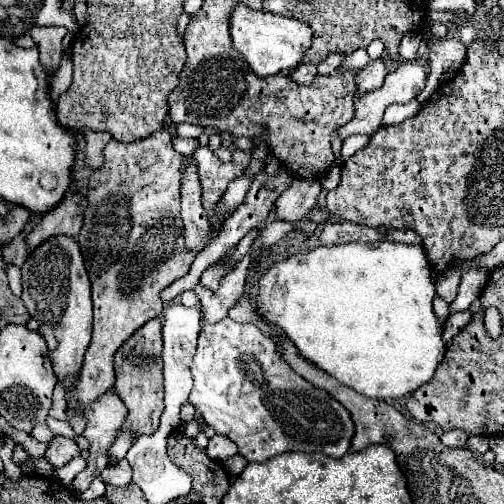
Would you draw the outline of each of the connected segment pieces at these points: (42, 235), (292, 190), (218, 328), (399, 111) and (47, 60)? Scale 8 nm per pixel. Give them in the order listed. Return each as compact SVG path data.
M68 192L66 198L48 214L42 216L42 222L34 226L34 230L26 236L28 252L44 244L48 238L54 236L70 236L76 238L82 228L82 212L86 208L86 198L74 192Z
M296 178L286 192L276 200L276 216L284 222L306 220L316 208L322 184L314 178Z
M224 318L216 324L202 322L198 350L190 370L194 388L188 402L200 412L204 422L214 428L216 434L230 438L238 446L238 454L242 454L248 462L264 462L272 456L292 450L320 452L330 458L342 458L350 450L354 436L354 422L350 412L328 392L322 392L302 376L294 374L294 370L278 352L278 346L254 324L238 324L230 318Z
M414 100L410 104L400 104L400 106L388 106L384 112L384 124L400 124L406 118L412 118L420 110L420 102Z
M36 26L32 28L30 36L36 42L38 50L40 50L40 62L46 66L48 72L48 80L54 72L54 68L58 68L60 58L62 58L62 38L66 36L66 28L64 26Z

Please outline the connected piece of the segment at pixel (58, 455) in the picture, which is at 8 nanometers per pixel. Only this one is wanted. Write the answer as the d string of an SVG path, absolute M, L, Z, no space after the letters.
M54 436L52 442L48 444L46 450L46 460L52 464L52 468L62 468L64 464L68 464L74 456L80 454L80 448L76 446L74 440L64 438L64 436Z

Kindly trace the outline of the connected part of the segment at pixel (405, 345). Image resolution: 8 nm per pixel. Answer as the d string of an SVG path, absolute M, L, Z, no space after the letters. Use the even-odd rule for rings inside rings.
M352 242L318 246L310 252L274 262L258 282L256 312L264 322L280 328L300 354L320 370L368 398L384 400L412 394L432 378L442 362L446 346L442 342L442 324L432 312L432 300L434 278L430 276L426 252L420 244Z

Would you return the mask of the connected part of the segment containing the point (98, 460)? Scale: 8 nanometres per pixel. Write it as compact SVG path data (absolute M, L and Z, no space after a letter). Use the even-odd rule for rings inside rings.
M106 392L84 412L86 428L82 436L90 442L90 456L86 458L86 468L68 484L74 494L82 494L90 488L90 482L100 476L100 472L108 466L108 448L112 446L118 430L126 420L126 406L114 392Z

